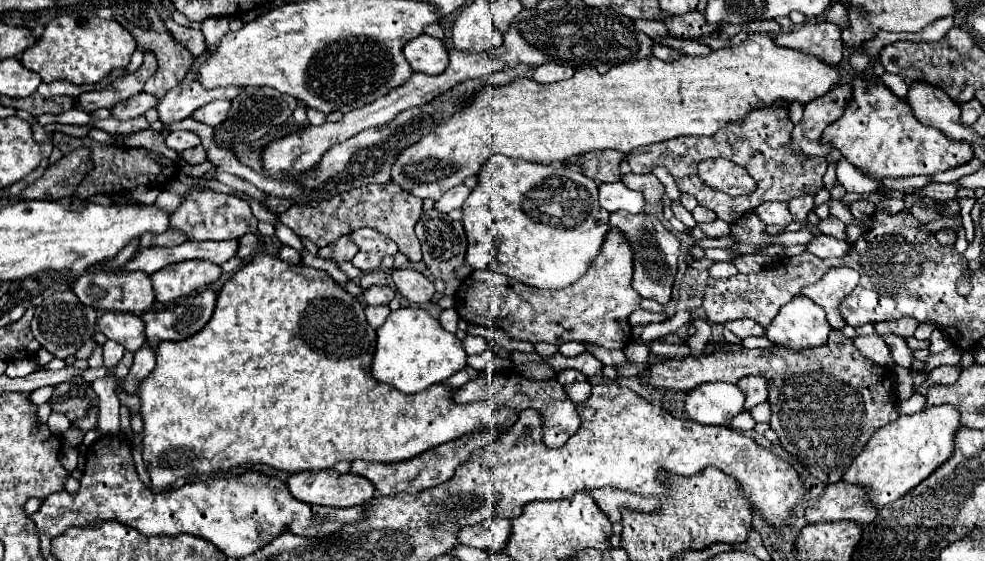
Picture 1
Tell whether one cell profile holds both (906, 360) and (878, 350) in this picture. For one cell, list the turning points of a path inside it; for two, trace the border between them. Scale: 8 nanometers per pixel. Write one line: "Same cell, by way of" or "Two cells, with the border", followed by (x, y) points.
Two cells, with the border (883, 336), (884, 341), (888, 344), (888, 347), (890, 348), (890, 353), (892, 359), (894, 360), (895, 366)

